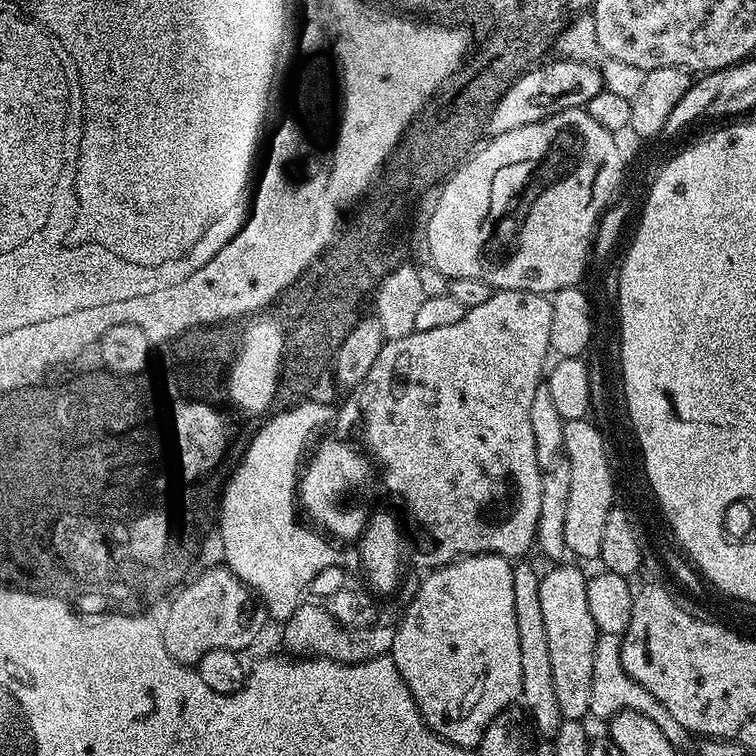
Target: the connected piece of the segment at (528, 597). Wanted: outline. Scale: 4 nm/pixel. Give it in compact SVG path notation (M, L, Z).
M520 562L512 568L512 577L514 578L514 622L518 622L518 650L522 653L522 690L520 691L519 703L524 704L523 711L530 721L531 727L544 735L544 738L550 738L558 730L558 726L564 721L562 710L558 710L558 697L554 691L554 669L550 662L550 641L546 638L546 622L542 619L542 602L538 599L538 590L540 589L539 571L535 572L530 565Z

